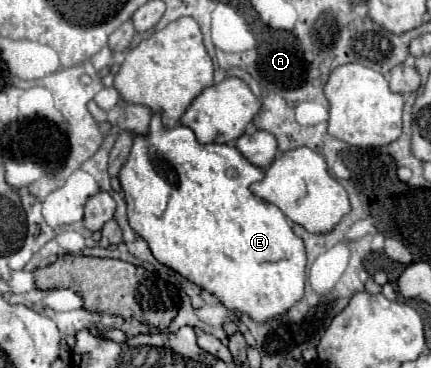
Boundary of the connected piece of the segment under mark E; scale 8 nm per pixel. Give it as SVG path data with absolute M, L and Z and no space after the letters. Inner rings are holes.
M153 114L147 136L133 140L131 154L119 176L127 200L129 224L149 244L161 264L217 296L229 312L247 314L257 322L269 322L303 298L307 258L303 240L293 234L285 214L249 190L251 182L259 182L261 178L263 170L243 158L235 146L199 144L187 126L165 128L161 114Z

